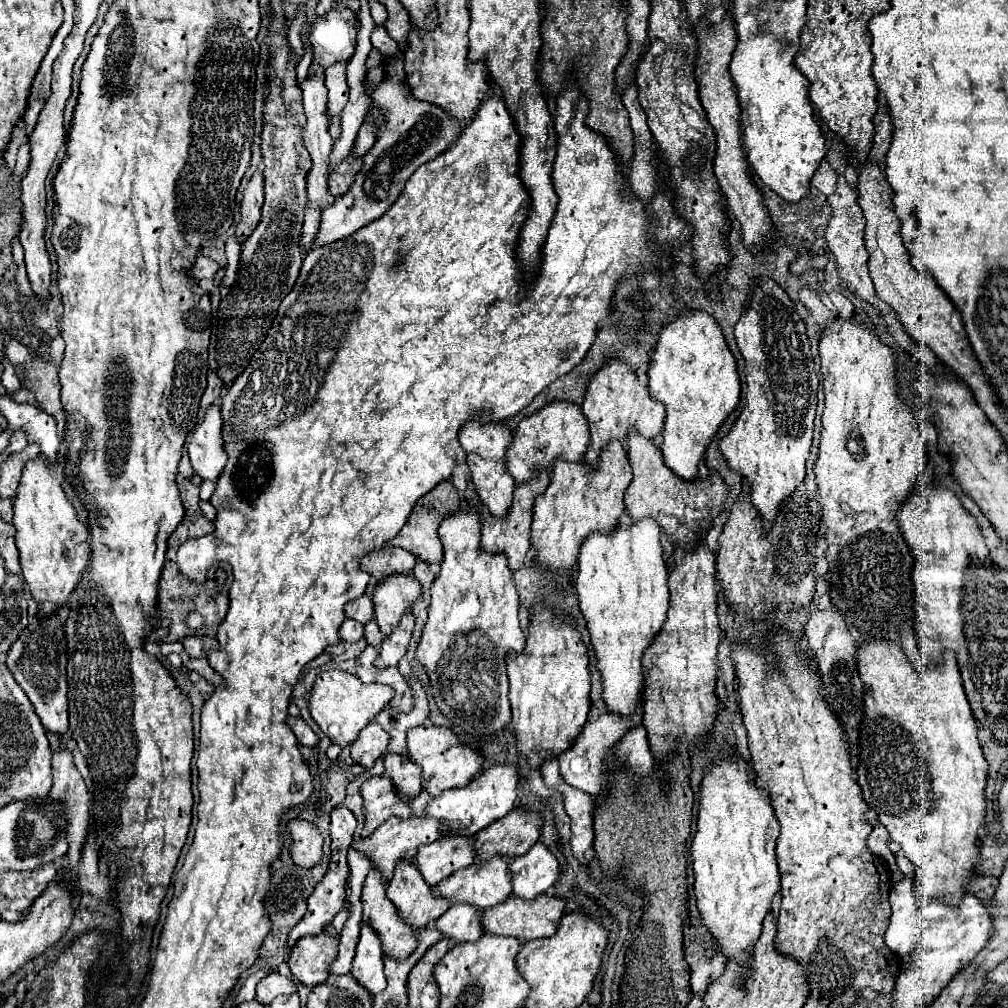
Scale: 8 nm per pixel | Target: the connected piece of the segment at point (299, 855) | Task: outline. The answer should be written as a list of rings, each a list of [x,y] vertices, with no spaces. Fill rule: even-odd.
[[[295,818],[287,822],[287,832],[293,840],[289,848],[291,860],[301,868],[311,868],[313,864],[317,864],[317,860],[321,858],[321,846],[323,846],[323,838],[317,826],[307,820]]]

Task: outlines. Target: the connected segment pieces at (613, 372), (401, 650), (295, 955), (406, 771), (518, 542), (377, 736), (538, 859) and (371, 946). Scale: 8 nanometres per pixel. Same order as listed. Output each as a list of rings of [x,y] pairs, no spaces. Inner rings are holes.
[[[611,360],[591,378],[581,410],[587,418],[589,434],[591,434],[591,446],[585,454],[585,460],[593,468],[599,466],[599,454],[611,440],[625,442],[629,432],[637,432],[645,438],[659,440],[663,432],[663,422],[665,422],[663,404],[649,398],[647,388],[639,384],[637,376],[629,370],[629,366],[623,360]]]
[[[407,612],[407,616],[401,618],[401,624],[395,628],[393,636],[387,636],[381,644],[381,650],[379,650],[379,656],[375,658],[375,668],[383,670],[383,668],[389,668],[389,666],[397,666],[399,660],[407,654],[407,648],[409,648],[409,642],[411,642],[411,632],[413,632],[413,624],[415,624],[415,618],[413,614]]]
[[[327,932],[303,936],[289,952],[287,966],[291,974],[307,986],[317,986],[329,976],[329,964],[337,956],[337,938]]]
[[[387,752],[383,756],[383,766],[385,766],[385,776],[391,778],[397,796],[401,798],[415,798],[421,792],[421,768],[413,764],[407,756],[391,754]]]
[[[541,472],[537,478],[517,486],[513,506],[511,506],[507,518],[489,516],[481,526],[481,550],[489,552],[489,554],[505,554],[509,560],[511,572],[517,572],[525,562],[525,554],[531,546],[529,536],[531,536],[531,522],[533,522],[533,502],[539,494],[543,494],[547,490],[547,486],[549,486],[549,472]]]
[[[371,722],[361,730],[359,738],[351,744],[351,758],[361,766],[371,768],[375,760],[387,752],[387,744],[389,734],[377,722]]]
[[[537,842],[525,856],[513,858],[513,862],[509,862],[509,870],[513,874],[513,896],[525,900],[533,900],[549,890],[559,876],[555,856],[541,842]]]
[[[361,924],[361,938],[357,944],[357,954],[353,960],[353,978],[369,992],[379,994],[385,990],[385,974],[383,974],[383,952],[377,934],[367,924]]]

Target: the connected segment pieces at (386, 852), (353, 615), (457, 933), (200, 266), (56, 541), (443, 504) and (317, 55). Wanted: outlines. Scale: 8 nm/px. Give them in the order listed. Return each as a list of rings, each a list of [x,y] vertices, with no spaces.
[[[397,816],[389,818],[387,822],[381,824],[381,828],[377,828],[369,838],[359,838],[359,840],[353,840],[353,848],[359,850],[363,856],[367,856],[371,862],[373,862],[373,868],[381,872],[381,878],[383,882],[387,884],[393,876],[393,870],[395,870],[395,864],[399,860],[407,860],[411,862],[417,854],[417,848],[423,846],[423,844],[429,844],[429,842],[435,842],[441,838],[441,832],[439,832],[441,824],[437,824],[437,820],[429,820],[429,818],[407,818],[407,820],[401,820]]]
[[[363,594],[361,598],[349,602],[345,606],[345,616],[351,620],[357,620],[359,624],[367,624],[369,620],[373,620],[373,602],[371,596]]]
[[[467,904],[451,906],[437,922],[435,928],[445,936],[459,942],[475,942],[483,936],[481,912]]]
[[[199,256],[197,262],[193,264],[193,268],[189,270],[189,276],[195,280],[203,280],[203,278],[215,278],[219,270],[219,264],[207,256]]]
[[[39,456],[25,466],[17,496],[13,500],[13,524],[17,528],[15,544],[19,550],[19,562],[27,590],[35,602],[53,602],[57,608],[67,604],[67,598],[79,582],[81,572],[87,568],[91,552],[87,528],[77,520],[75,510],[65,494],[65,484],[65,460],[57,458],[55,468],[47,468],[45,456]]]
[[[445,480],[445,482],[439,482],[431,492],[427,492],[425,496],[421,496],[411,514],[409,514],[409,520],[405,522],[405,526],[401,528],[401,532],[389,540],[391,546],[399,546],[411,554],[415,554],[419,560],[427,562],[427,564],[433,564],[433,562],[441,562],[441,540],[437,536],[437,528],[441,524],[441,520],[445,516],[451,516],[453,512],[457,512],[457,508],[461,506],[461,498],[455,490],[455,486],[451,484],[451,480]]]
[[[335,8],[325,16],[319,16],[309,34],[309,42],[313,46],[313,64],[321,64],[321,68],[329,68],[337,60],[351,58],[355,50],[355,12],[349,8]]]

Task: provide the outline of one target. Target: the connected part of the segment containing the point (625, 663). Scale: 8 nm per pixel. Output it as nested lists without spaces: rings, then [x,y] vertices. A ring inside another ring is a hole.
[[[625,514],[611,534],[593,532],[579,552],[575,592],[601,672],[601,698],[611,714],[623,718],[631,716],[643,702],[643,654],[659,636],[667,618],[667,566],[659,536],[661,530],[653,518],[633,522]]]

